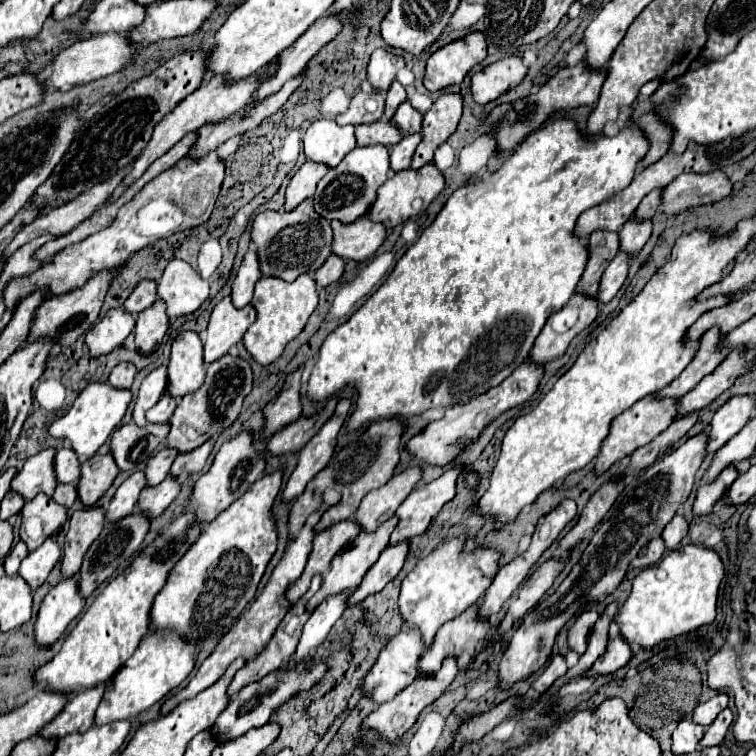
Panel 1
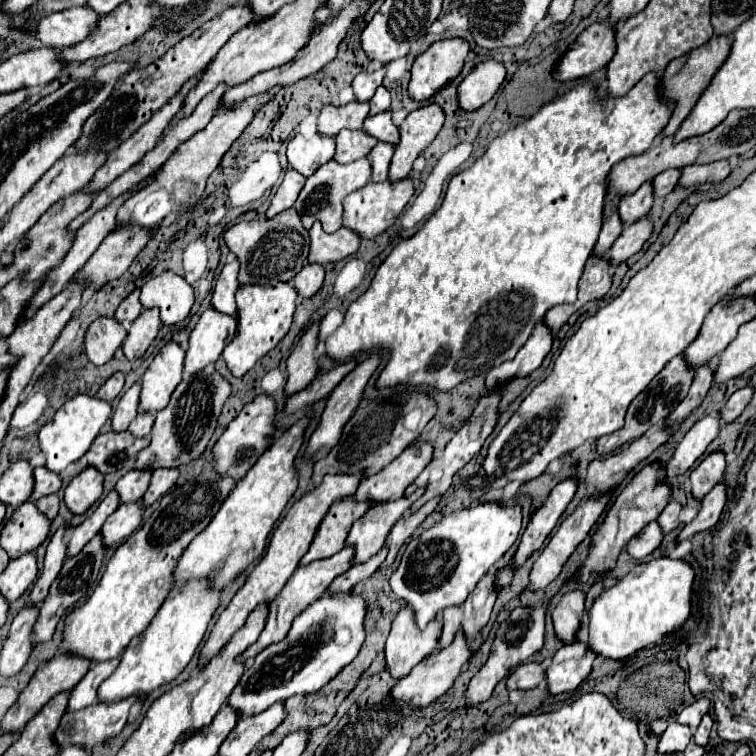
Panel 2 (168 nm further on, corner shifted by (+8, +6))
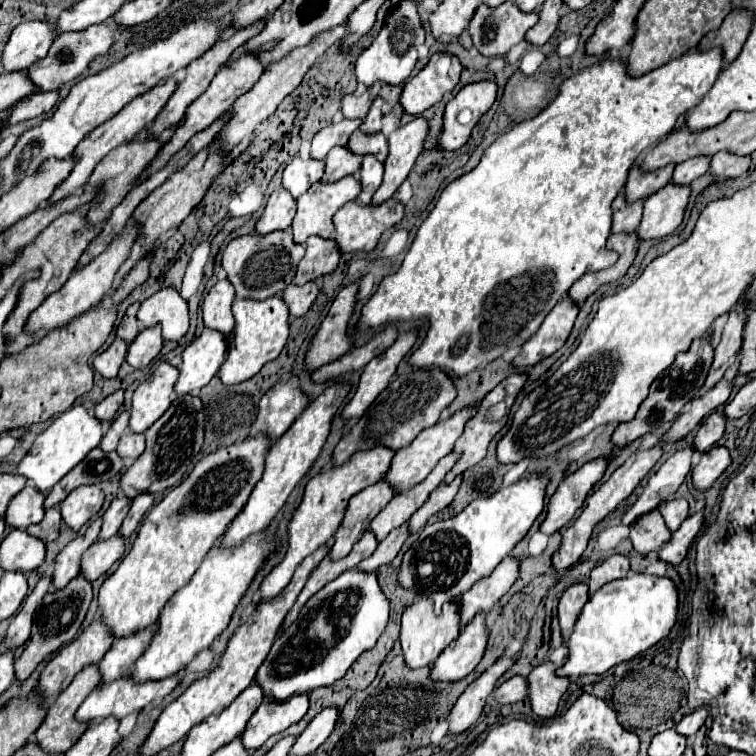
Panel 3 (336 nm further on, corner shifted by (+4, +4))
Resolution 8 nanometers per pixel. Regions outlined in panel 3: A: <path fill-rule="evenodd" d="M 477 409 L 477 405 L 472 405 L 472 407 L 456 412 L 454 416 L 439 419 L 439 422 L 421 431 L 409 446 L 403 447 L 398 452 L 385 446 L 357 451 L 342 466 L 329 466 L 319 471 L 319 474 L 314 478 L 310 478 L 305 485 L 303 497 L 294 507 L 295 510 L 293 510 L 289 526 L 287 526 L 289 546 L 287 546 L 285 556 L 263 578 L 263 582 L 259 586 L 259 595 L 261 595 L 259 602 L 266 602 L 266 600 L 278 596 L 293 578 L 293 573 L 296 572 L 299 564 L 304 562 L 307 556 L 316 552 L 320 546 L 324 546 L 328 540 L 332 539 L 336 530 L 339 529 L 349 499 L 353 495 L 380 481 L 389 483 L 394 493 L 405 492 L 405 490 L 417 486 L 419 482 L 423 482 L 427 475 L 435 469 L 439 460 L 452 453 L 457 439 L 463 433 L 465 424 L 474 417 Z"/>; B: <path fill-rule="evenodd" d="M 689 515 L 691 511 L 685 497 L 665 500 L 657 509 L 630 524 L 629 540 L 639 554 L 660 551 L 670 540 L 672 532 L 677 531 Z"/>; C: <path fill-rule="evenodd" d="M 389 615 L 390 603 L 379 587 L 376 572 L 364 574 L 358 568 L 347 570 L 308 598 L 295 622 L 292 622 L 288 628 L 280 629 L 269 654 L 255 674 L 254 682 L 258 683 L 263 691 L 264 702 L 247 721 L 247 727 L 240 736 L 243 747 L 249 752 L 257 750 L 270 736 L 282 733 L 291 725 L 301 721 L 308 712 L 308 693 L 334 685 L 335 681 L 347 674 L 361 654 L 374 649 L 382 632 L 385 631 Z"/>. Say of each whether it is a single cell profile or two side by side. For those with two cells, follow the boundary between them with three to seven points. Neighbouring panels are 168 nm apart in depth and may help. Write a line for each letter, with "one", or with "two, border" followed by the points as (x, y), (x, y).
A: two, border (395, 452), (390, 459), (386, 472), (381, 478), (382, 480)
B: two, border (655, 509), (663, 520), (671, 532)
C: two, border (307, 694), (299, 693), (284, 701), (272, 702), (269, 699), (264, 699)

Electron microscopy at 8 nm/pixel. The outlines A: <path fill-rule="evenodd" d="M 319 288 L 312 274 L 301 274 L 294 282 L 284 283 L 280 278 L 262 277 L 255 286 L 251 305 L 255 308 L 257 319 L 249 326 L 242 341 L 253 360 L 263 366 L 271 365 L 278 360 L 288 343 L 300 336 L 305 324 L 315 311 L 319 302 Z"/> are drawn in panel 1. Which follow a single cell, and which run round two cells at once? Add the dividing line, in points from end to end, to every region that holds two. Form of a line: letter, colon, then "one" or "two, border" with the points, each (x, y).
A: one

